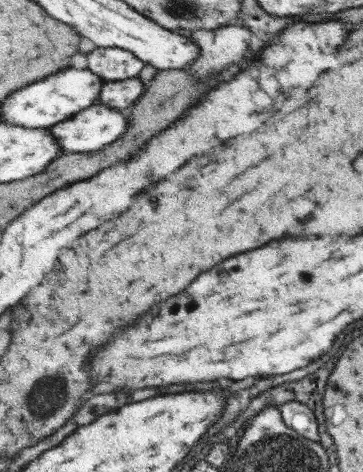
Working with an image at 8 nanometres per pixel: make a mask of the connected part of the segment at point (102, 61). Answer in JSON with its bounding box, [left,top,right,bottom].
[84,47,146,81]

